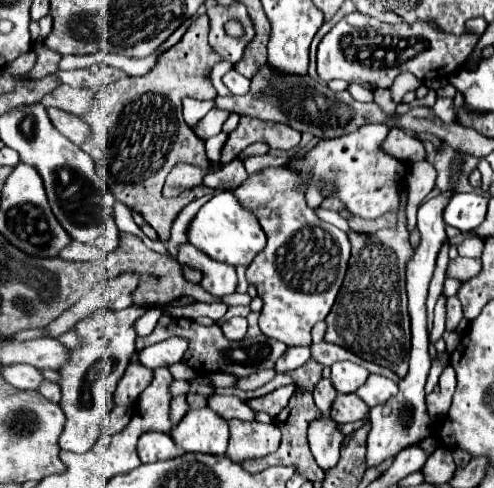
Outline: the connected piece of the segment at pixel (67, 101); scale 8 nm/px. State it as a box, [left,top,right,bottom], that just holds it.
[39,85,93,115]

